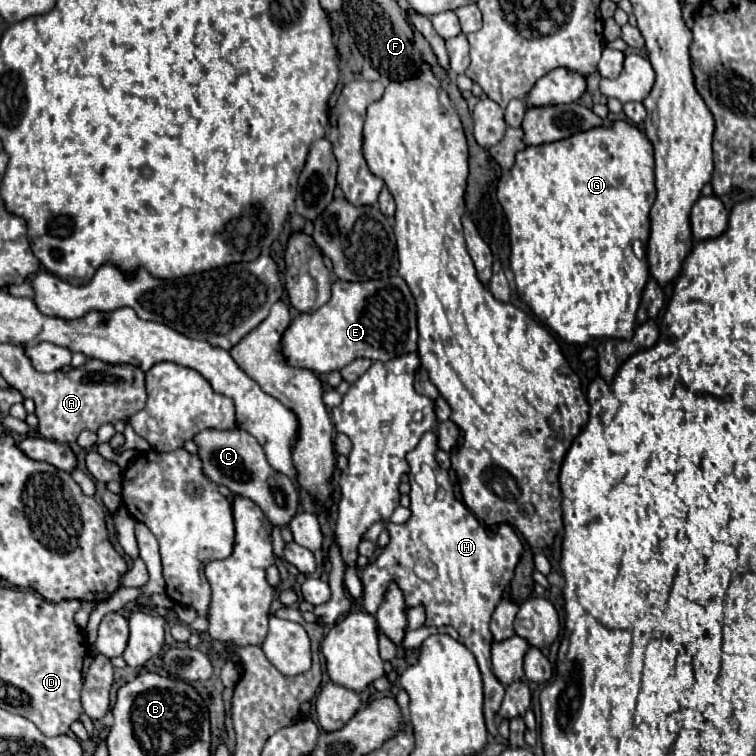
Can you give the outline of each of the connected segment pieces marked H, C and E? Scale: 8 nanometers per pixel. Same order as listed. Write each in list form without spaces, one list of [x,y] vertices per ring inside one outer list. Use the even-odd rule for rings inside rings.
[[[430,430],[422,436],[418,446],[406,456],[410,464],[410,476],[420,470],[420,464],[428,464],[436,472],[438,492],[432,502],[426,500],[424,490],[410,482],[410,520],[404,524],[388,524],[390,544],[376,558],[376,562],[368,564],[360,570],[362,586],[366,582],[362,594],[362,606],[366,612],[374,614],[378,604],[382,604],[382,596],[386,594],[386,584],[394,580],[398,588],[404,592],[406,610],[422,606],[426,612],[426,626],[452,626],[460,634],[460,642],[474,654],[482,680],[484,680],[484,716],[490,734],[498,734],[494,716],[504,698],[504,684],[494,676],[490,664],[490,616],[498,606],[502,592],[508,588],[514,568],[522,556],[522,542],[514,528],[508,524],[498,524],[488,530],[478,518],[454,496],[454,488],[446,470],[440,470],[436,464],[438,450],[438,434]],[[418,560],[430,560],[436,568],[436,578],[426,582],[414,574],[414,566]]]
[[[240,428],[232,432],[204,430],[194,438],[194,442],[200,446],[204,474],[212,482],[228,486],[232,494],[242,494],[254,500],[262,508],[262,512],[268,516],[270,524],[286,526],[292,520],[292,516],[298,512],[298,490],[294,482],[286,474],[270,466],[270,462],[266,460],[262,452],[262,446],[246,430],[240,430]]]
[[[390,276],[388,282],[384,280],[368,280],[368,282],[340,282],[332,284],[332,298],[318,308],[314,314],[300,314],[292,320],[290,328],[282,336],[282,350],[286,360],[298,368],[310,368],[318,374],[328,374],[332,370],[342,370],[356,358],[370,358],[370,360],[394,360],[398,356],[416,352],[418,342],[418,326],[416,326],[416,308],[414,296],[408,284],[400,276]]]

